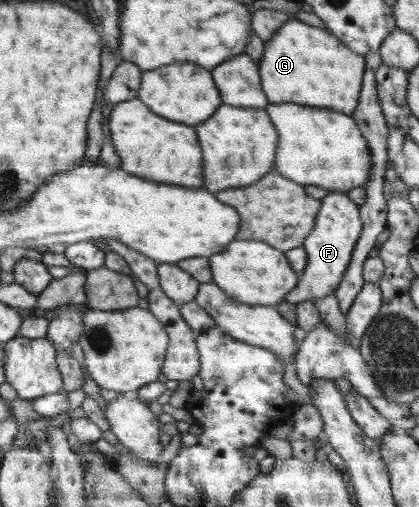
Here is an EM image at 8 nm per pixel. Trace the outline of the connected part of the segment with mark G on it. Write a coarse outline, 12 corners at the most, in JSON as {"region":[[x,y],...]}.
{"region":[[291,19],[264,42],[269,103],[351,116],[364,56]]}

